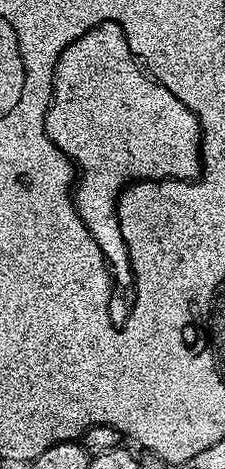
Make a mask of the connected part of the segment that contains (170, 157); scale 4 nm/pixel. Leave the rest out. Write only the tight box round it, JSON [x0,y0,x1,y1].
[45,20,203,326]

